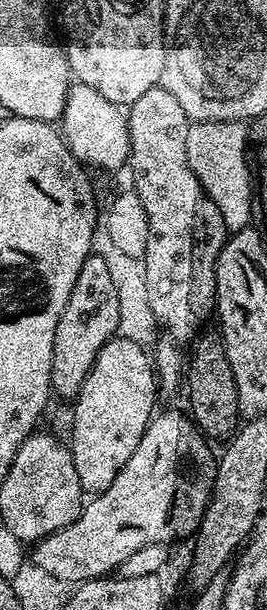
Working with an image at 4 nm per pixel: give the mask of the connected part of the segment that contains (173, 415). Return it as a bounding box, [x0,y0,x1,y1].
[32,409,216,583]

